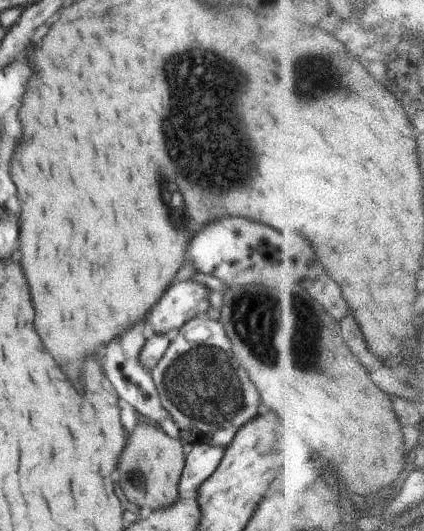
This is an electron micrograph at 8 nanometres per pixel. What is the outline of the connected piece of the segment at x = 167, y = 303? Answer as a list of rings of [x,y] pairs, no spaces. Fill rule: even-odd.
[[[192,279],[172,282],[148,315],[154,333],[170,333],[172,329],[180,329],[198,314],[205,313],[210,306],[209,293],[209,289]]]

